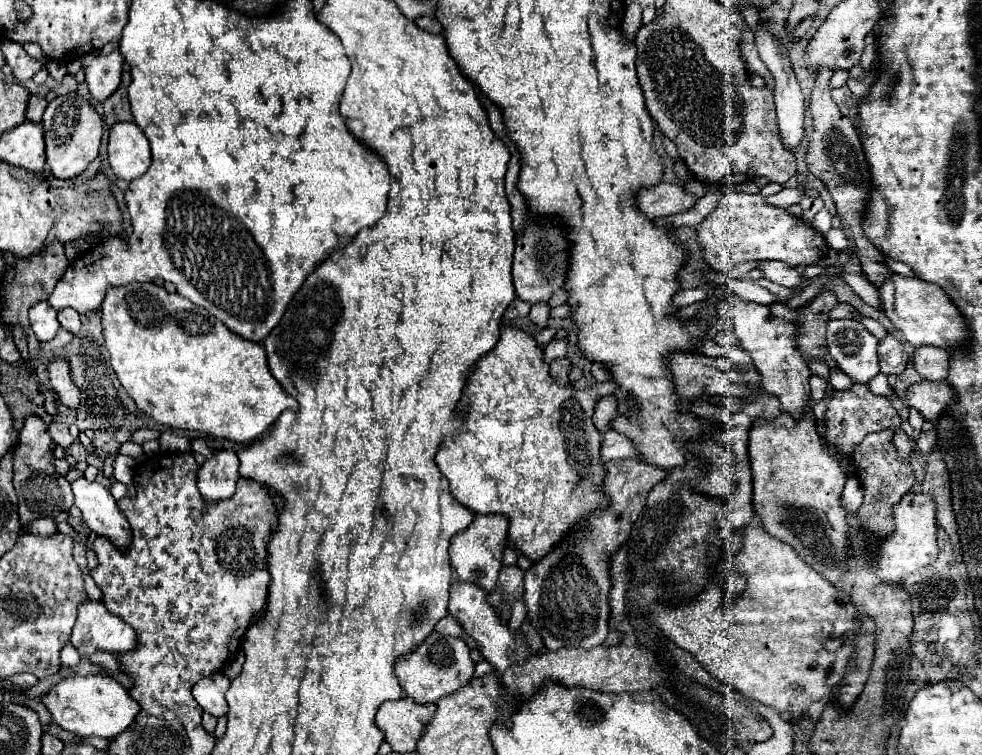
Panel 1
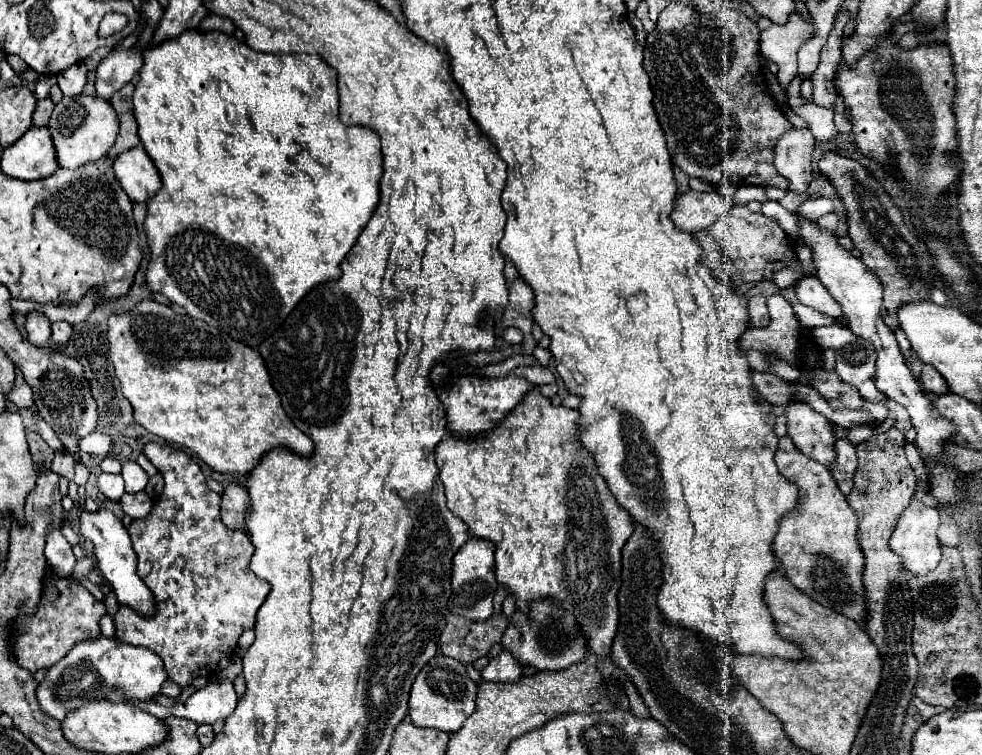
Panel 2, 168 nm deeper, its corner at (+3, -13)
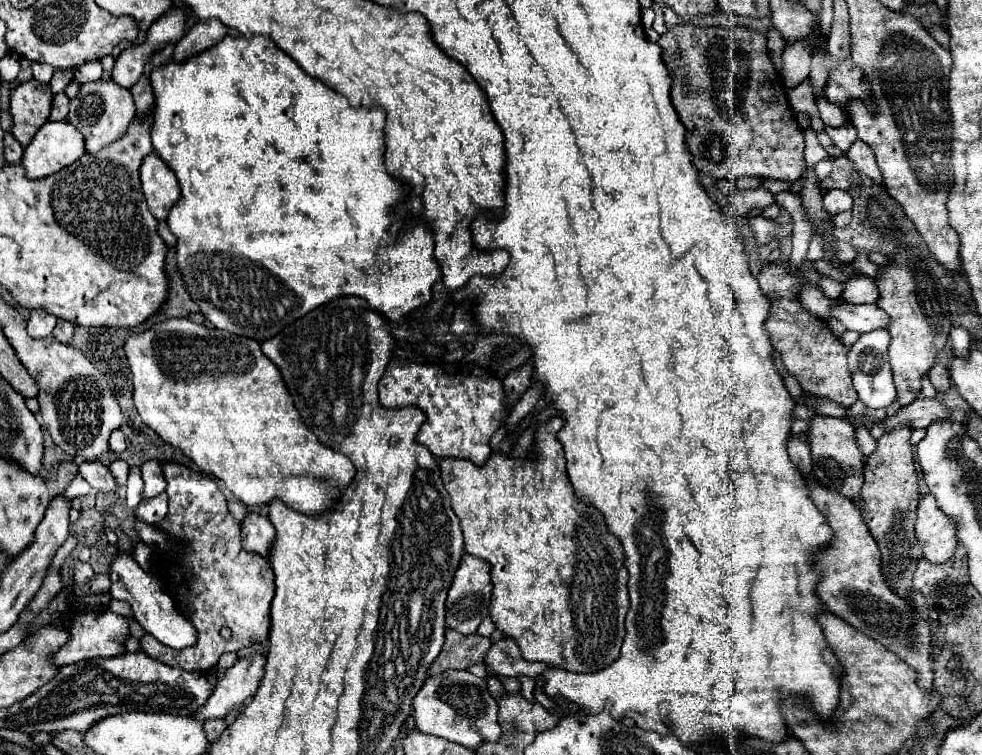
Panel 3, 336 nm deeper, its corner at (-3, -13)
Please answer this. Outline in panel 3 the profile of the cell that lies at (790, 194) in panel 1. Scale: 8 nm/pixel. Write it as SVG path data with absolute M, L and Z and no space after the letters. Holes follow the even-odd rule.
M831 189L823 197L823 207L827 209L829 215L837 215L841 211L847 211L847 209L851 209L851 205L853 205L851 195L841 189Z

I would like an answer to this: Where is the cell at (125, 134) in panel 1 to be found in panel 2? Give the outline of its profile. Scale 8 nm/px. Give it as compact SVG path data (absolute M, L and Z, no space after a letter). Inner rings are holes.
M143 145L121 153L113 163L121 187L135 203L145 203L161 189L161 177Z

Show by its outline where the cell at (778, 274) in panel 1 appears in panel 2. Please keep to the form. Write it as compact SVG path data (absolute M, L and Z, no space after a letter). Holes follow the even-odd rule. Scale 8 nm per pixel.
M803 277L801 281L797 281L795 289L797 289L797 299L803 305L809 305L809 307L829 315L839 325L847 325L841 305L837 305L837 301L829 295L829 291L821 285L821 281L817 281L817 277Z

